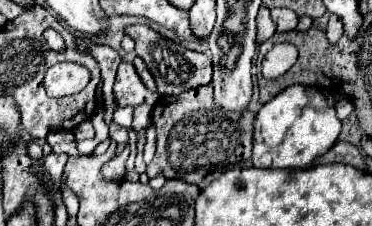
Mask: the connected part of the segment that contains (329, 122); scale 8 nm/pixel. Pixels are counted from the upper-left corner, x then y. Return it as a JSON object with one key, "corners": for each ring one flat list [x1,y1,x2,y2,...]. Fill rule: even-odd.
{"corners":[[292,85,278,93,274,99,270,99,256,115,254,121,254,149,252,149,252,163,260,169,308,169,312,167,314,159,324,155,332,149,332,145,338,141,338,135,342,131,342,121,336,117,336,109,326,103,326,97,316,91,314,87,306,85]]}

